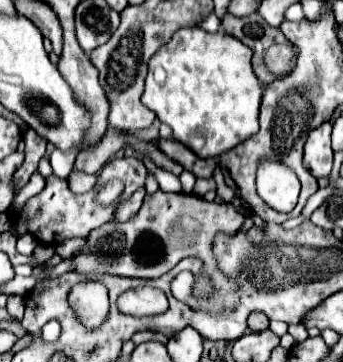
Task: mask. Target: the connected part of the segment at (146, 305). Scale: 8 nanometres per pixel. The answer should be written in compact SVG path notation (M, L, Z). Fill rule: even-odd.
M136 287L118 297L118 309L122 313L142 317L142 315L156 315L168 309L166 295L154 287Z

